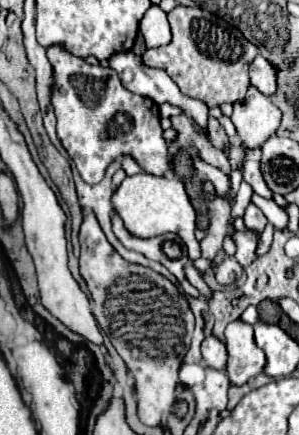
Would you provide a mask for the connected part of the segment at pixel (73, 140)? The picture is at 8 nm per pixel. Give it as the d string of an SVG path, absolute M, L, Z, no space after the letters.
M59 45L49 47L47 57L55 69L53 107L57 115L57 137L85 183L99 183L109 163L119 155L131 155L151 175L171 171L157 103L127 91L111 67L93 67Z

